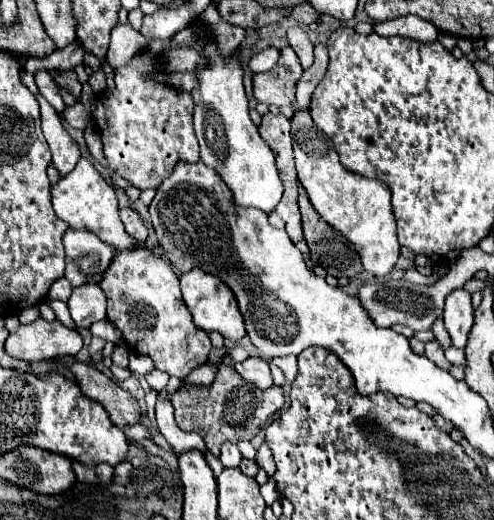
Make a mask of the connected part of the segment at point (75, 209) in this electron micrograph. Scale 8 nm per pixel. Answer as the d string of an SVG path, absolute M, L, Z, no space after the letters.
M81 157L77 167L61 177L55 185L51 185L51 203L55 209L55 215L65 221L71 229L85 229L95 233L101 241L111 245L113 249L129 249L139 245L137 239L129 237L127 231L123 229L123 223L117 213L117 197L113 187L103 179L103 175L89 163L89 159Z

